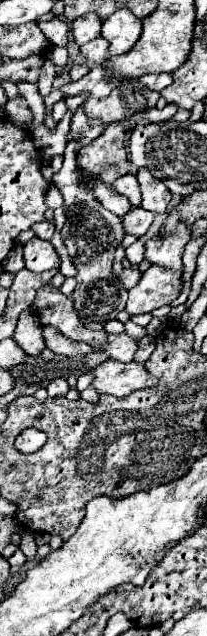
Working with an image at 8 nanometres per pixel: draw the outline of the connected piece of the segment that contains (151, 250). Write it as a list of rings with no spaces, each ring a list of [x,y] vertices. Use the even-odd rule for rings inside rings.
[[[179,223],[173,235],[155,235],[145,243],[145,259],[149,259],[153,265],[161,265],[163,269],[181,269],[183,249],[191,239],[189,233],[189,227]]]

